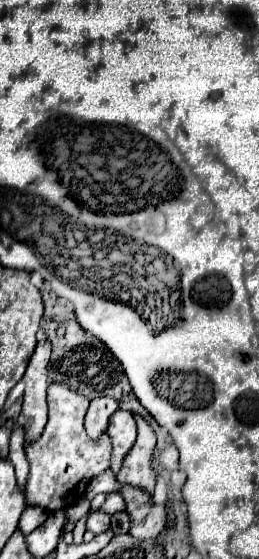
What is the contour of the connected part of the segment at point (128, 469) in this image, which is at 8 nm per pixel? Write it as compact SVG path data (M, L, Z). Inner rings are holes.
M134 413L134 419L138 423L138 437L122 461L122 467L118 471L118 481L142 487L146 491L154 491L154 483L156 483L156 471L154 471L156 433L144 421L144 417L140 417L138 413Z

